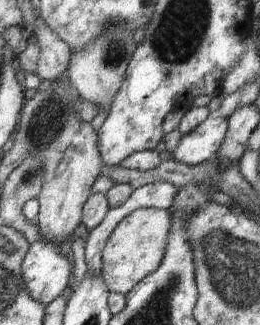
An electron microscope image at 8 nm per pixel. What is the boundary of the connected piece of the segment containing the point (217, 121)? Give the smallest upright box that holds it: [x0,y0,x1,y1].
[170,115,228,166]

